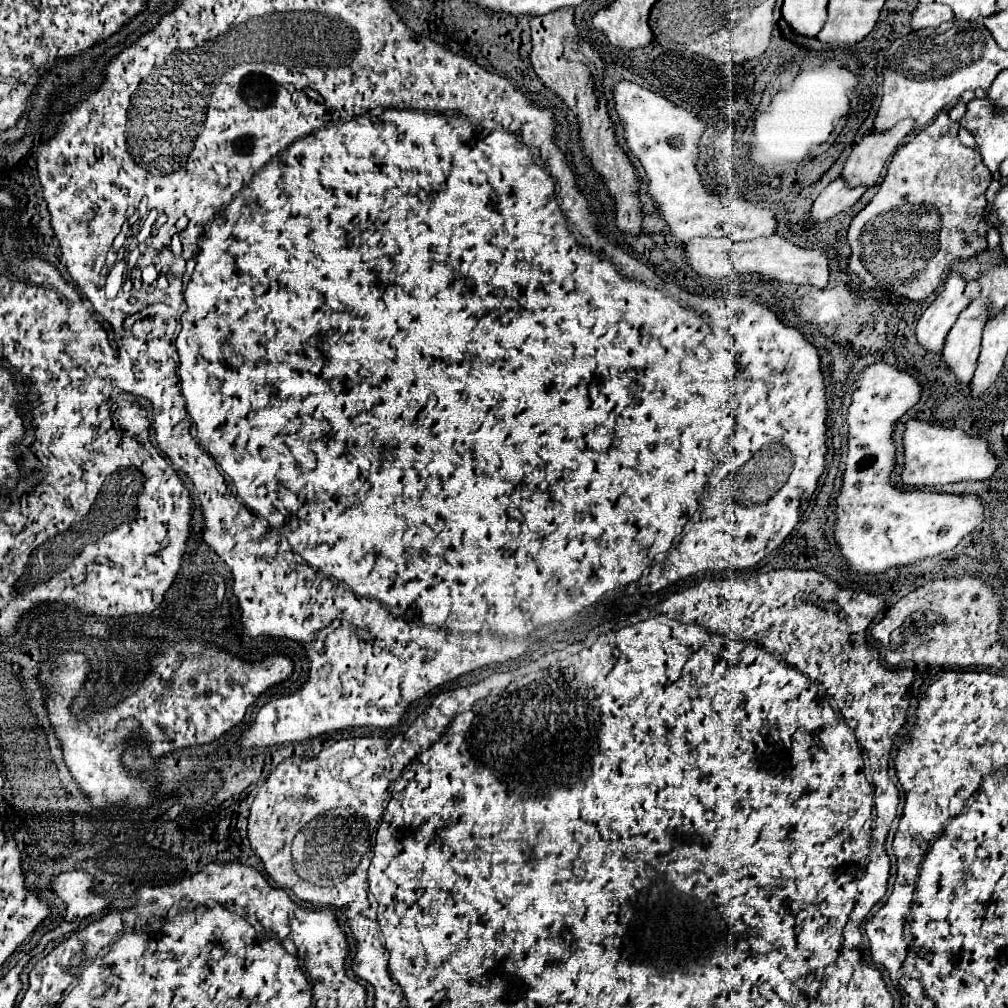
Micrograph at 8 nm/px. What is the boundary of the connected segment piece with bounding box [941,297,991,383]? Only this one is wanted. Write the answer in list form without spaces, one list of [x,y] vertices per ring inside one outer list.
[[[973,299],[971,305],[959,315],[945,339],[945,347],[941,351],[943,361],[963,383],[973,379],[981,349],[981,333],[989,319],[989,307],[989,299]]]

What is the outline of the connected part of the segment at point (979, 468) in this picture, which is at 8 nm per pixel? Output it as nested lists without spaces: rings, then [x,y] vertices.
[[[919,419],[907,421],[903,443],[905,443],[905,467],[901,473],[901,481],[913,487],[939,487],[957,481],[989,479],[1001,465],[1001,461],[993,455],[985,439],[971,437],[961,429],[947,429]]]

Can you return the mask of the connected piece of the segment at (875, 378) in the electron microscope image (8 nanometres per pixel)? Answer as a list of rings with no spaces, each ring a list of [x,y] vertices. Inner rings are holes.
[[[875,363],[865,367],[857,375],[857,389],[853,393],[853,403],[849,407],[849,459],[845,463],[843,489],[837,497],[837,523],[835,537],[847,559],[853,573],[883,573],[891,567],[911,565],[927,557],[935,557],[939,553],[951,551],[963,537],[967,537],[975,527],[979,527],[987,519],[987,503],[977,495],[951,495],[951,493],[935,493],[935,491],[903,491],[897,483],[891,481],[895,469],[897,447],[893,443],[893,429],[901,417],[917,405],[921,399],[923,387],[919,381],[887,363]]]

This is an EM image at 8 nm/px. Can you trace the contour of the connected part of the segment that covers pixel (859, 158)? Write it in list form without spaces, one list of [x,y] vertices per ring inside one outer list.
[[[905,119],[887,131],[873,131],[855,143],[849,159],[845,161],[843,177],[849,187],[875,185],[885,163],[895,153],[899,143],[913,131],[913,119]]]

